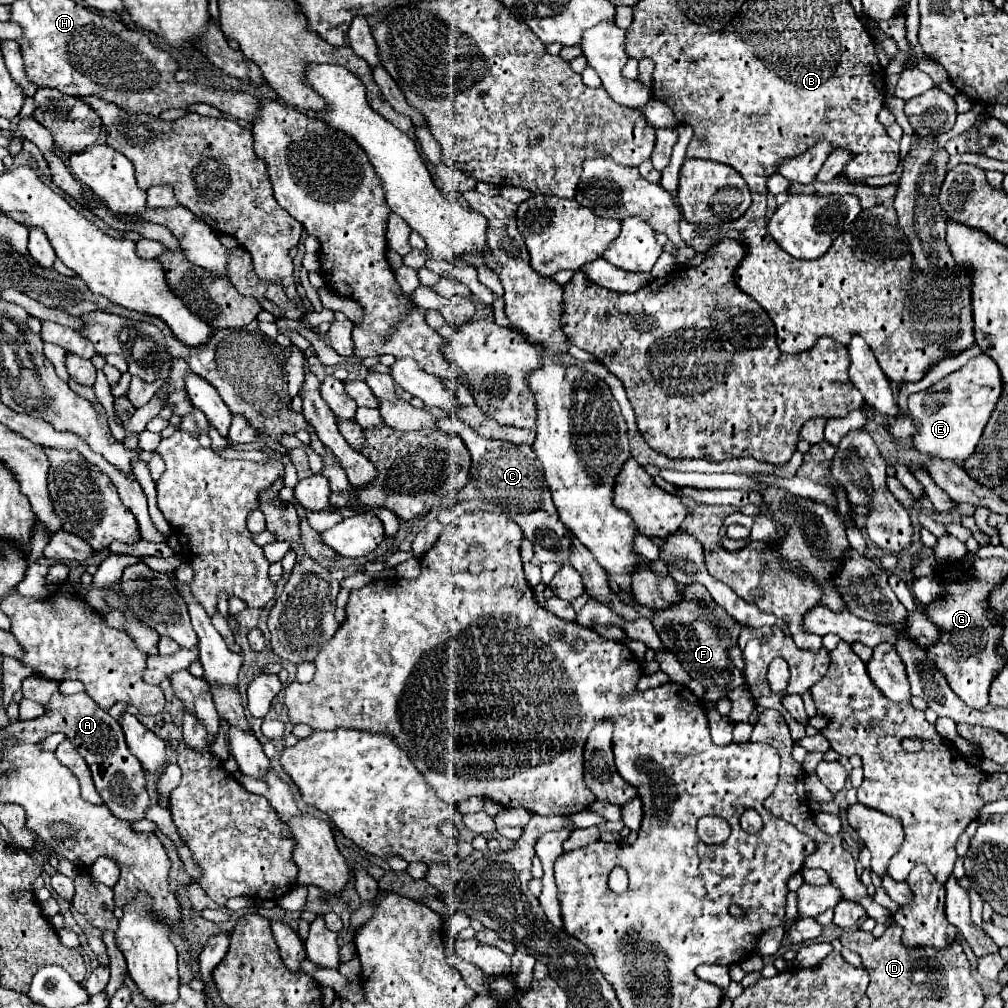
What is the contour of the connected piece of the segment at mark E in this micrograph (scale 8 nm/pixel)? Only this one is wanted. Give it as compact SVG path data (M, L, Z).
M981 353L975 359L969 359L959 371L933 383L929 389L909 395L909 417L919 429L919 433L913 437L915 447L931 457L965 461L975 451L975 445L1001 397L1001 391L1003 379L997 363L989 355Z

